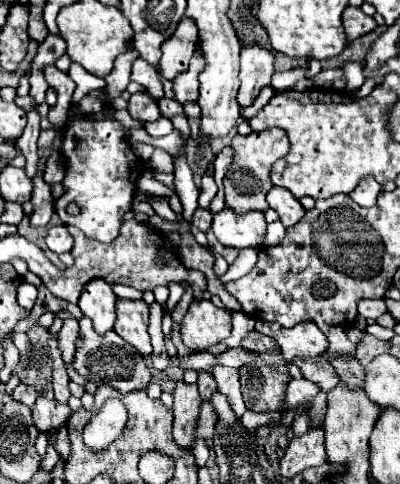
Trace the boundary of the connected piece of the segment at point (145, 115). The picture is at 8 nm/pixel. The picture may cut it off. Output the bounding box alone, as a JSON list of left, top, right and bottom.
[128,91,160,121]

